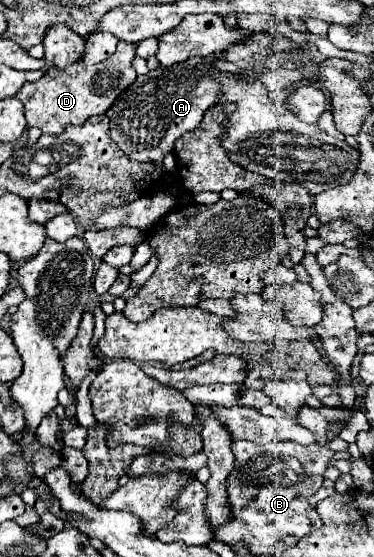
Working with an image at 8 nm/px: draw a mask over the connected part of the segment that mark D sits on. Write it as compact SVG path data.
M120 41L116 53L102 63L78 63L68 71L50 67L38 81L24 83L16 97L24 103L28 127L38 127L44 135L60 135L68 125L82 125L92 115L104 115L116 97L136 81L136 71L132 69L134 55L134 45Z

